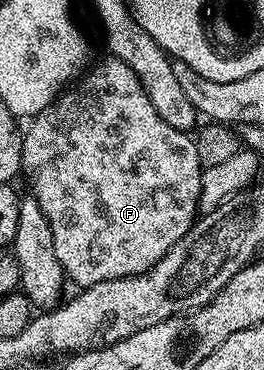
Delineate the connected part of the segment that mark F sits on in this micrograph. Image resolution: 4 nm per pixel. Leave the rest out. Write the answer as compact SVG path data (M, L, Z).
M106 57L103 63L96 63L73 86L63 91L45 111L33 116L29 120L30 128L27 131L25 128L22 135L21 174L26 175L27 181L30 182L29 194L33 195L34 200L38 202L40 209L44 211L44 217L48 219L48 225L52 227L52 245L56 249L56 257L60 257L60 265L64 269L66 278L71 284L74 282L75 288L78 289L91 287L100 281L132 277L152 269L152 265L156 265L186 236L199 214L198 198L203 169L193 138L185 131L172 129L172 125L168 125L168 121L164 121L164 117L160 117L160 113L152 109L152 101L148 101L148 93L144 93L144 85L140 85L136 73L132 73L128 65L124 65L122 61L113 57Z

